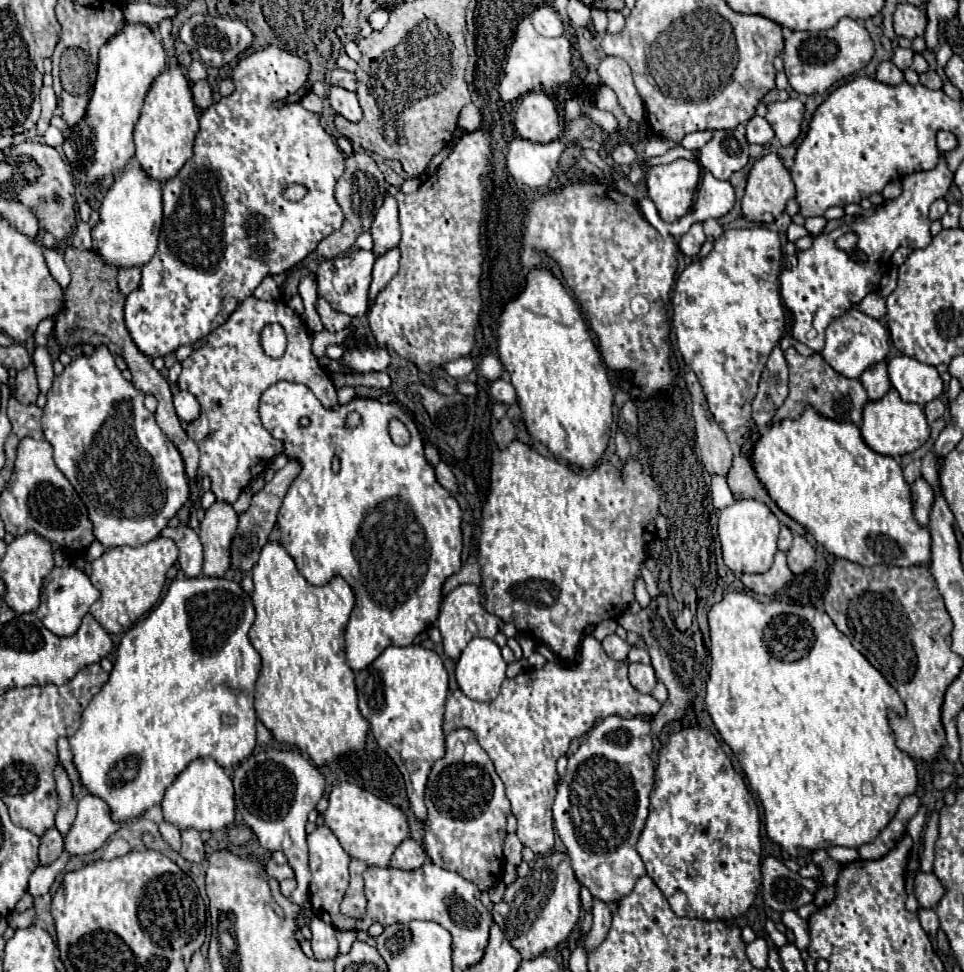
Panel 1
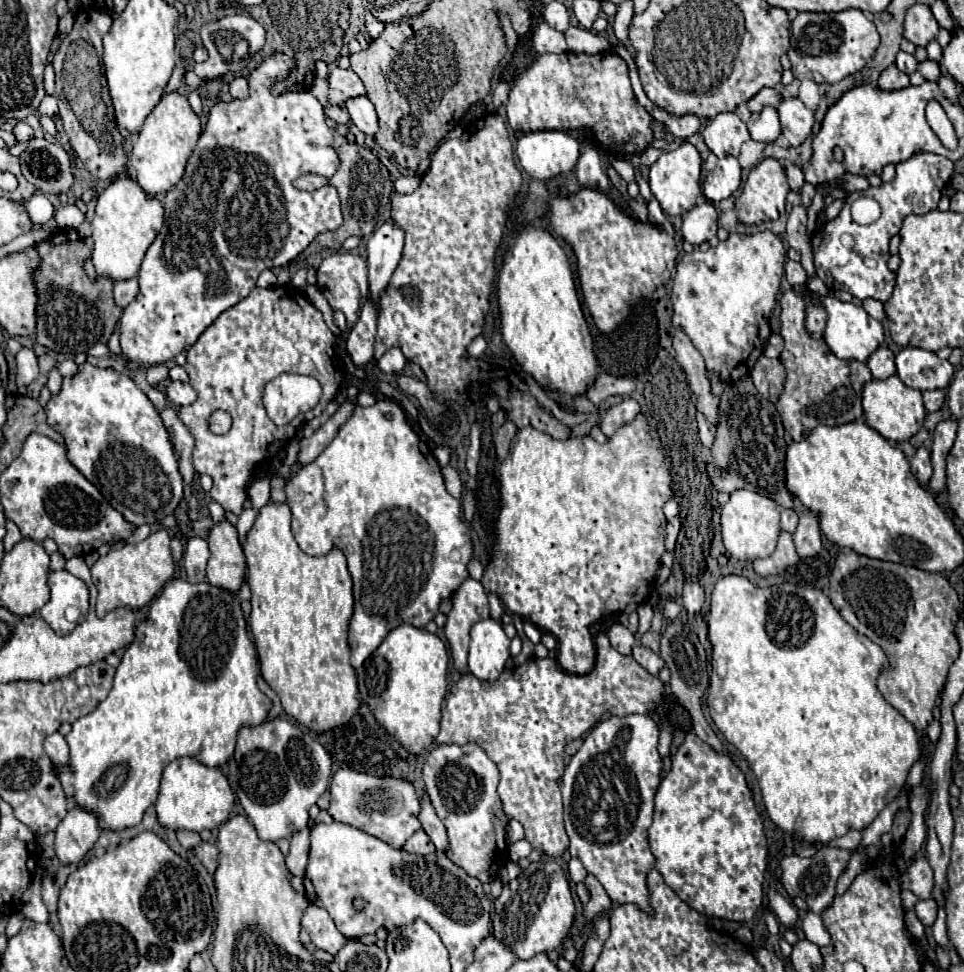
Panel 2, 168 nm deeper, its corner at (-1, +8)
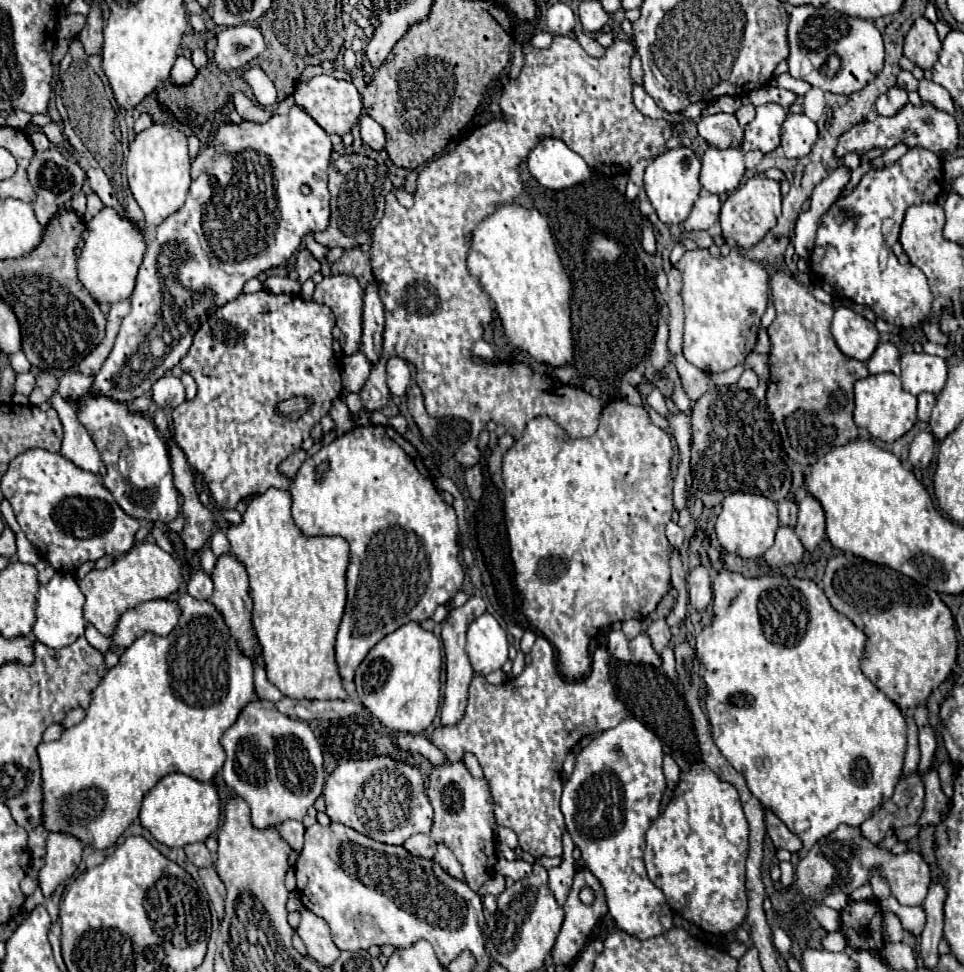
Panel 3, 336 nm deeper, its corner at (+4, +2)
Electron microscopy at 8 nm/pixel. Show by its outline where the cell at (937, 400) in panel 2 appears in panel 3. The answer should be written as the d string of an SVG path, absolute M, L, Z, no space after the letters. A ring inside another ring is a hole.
M920 393L918 395L918 419L928 421L934 405L936 405L936 395L934 393Z

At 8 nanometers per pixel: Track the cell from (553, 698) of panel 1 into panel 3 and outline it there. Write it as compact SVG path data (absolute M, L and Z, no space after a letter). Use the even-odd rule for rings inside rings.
M538 637L532 647L532 663L518 677L508 677L500 685L492 685L482 675L474 675L468 687L468 705L464 717L456 725L436 725L430 741L438 747L448 761L464 757L464 753L476 755L484 777L490 781L490 791L494 797L496 823L510 827L518 835L522 851L528 851L534 857L562 857L562 833L564 817L560 811L560 793L562 793L562 761L566 753L586 735L596 735L616 723L630 717L628 707L620 703L614 683L610 679L610 655L604 647L598 647L592 655L590 673L582 681L568 681L560 675L556 667L554 647L548 639Z

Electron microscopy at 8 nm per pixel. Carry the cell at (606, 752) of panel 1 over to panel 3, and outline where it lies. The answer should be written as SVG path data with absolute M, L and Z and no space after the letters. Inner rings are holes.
M630 717L618 723L612 729L606 729L598 733L578 755L576 765L568 781L564 783L562 791L562 813L566 817L566 829L574 841L574 845L582 853L584 867L596 875L600 885L604 887L606 901L610 915L614 917L616 925L630 935L636 935L638 939L656 937L668 929L672 929L672 911L662 895L660 889L656 889L644 867L644 849L646 849L646 831L652 825L652 821L660 813L660 799L666 791L666 779L662 773L662 743L660 739L644 727L638 719Z

